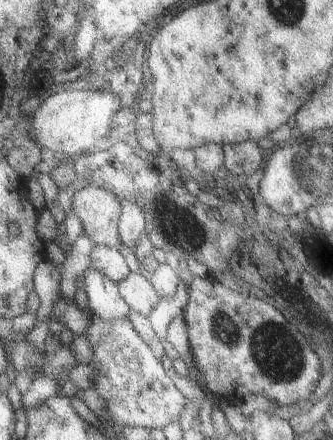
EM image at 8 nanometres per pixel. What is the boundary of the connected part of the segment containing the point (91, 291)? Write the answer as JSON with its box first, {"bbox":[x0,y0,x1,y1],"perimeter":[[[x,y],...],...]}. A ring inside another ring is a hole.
{"bbox":[82,270,130,321],"perimeter":[[[86,270],[82,277],[83,291],[88,302],[87,309],[92,316],[110,321],[128,316],[130,309],[120,297],[117,283],[112,283],[110,279],[94,270]]]}

